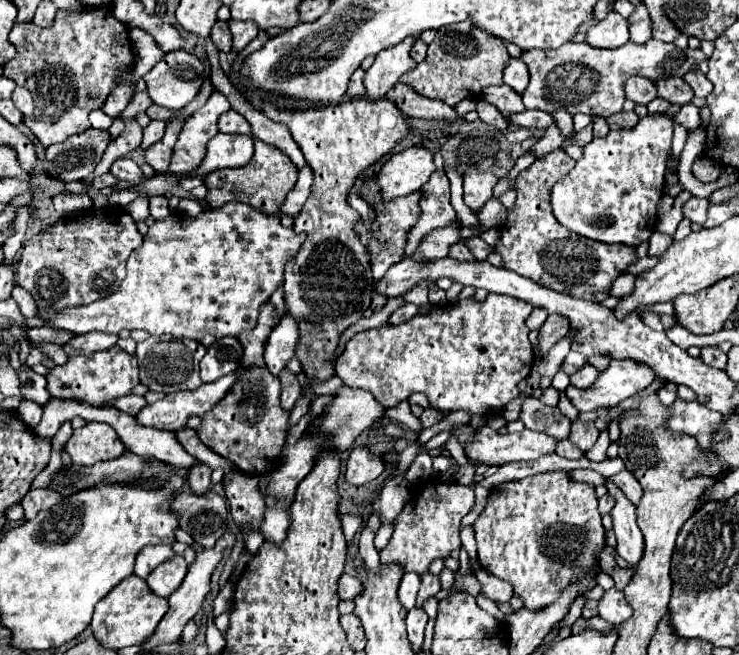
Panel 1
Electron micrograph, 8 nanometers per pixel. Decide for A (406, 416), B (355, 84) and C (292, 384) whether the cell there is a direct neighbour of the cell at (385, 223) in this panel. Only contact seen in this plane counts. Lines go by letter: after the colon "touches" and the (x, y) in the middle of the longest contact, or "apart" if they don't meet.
A: apart
B: apart
C: apart

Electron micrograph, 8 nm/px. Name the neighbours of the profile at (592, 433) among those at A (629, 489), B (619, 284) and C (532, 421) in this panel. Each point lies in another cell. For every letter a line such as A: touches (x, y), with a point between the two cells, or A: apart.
A: apart
B: apart
C: touches (569, 430)

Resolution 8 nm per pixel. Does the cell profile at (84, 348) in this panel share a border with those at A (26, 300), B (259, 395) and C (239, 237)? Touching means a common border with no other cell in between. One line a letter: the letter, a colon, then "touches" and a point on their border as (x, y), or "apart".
A: apart
B: apart
C: touches (97, 331)

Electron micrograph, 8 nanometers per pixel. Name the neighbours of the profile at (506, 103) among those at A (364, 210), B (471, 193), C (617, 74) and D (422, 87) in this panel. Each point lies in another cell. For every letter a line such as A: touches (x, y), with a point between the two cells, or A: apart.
A: apart
B: apart
C: touches (522, 101)
D: touches (488, 87)

